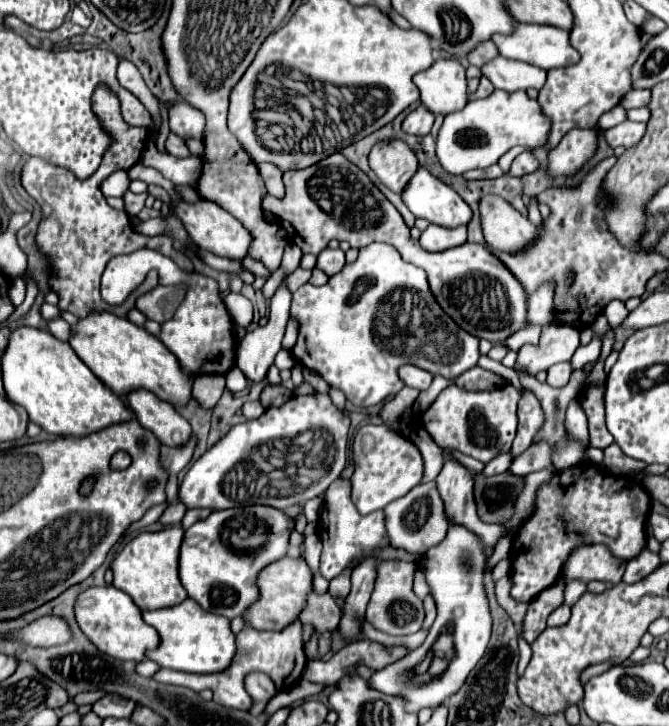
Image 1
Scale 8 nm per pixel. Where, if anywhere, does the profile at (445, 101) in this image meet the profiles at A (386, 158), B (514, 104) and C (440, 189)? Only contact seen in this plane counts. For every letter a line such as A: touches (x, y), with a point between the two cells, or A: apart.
A: apart
B: touches (456, 110)
C: apart

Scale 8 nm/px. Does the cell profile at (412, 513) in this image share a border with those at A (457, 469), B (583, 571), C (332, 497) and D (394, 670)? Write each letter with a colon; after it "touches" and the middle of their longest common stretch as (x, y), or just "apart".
A: touches (442, 503)
B: apart
C: touches (385, 528)
D: touches (438, 543)

